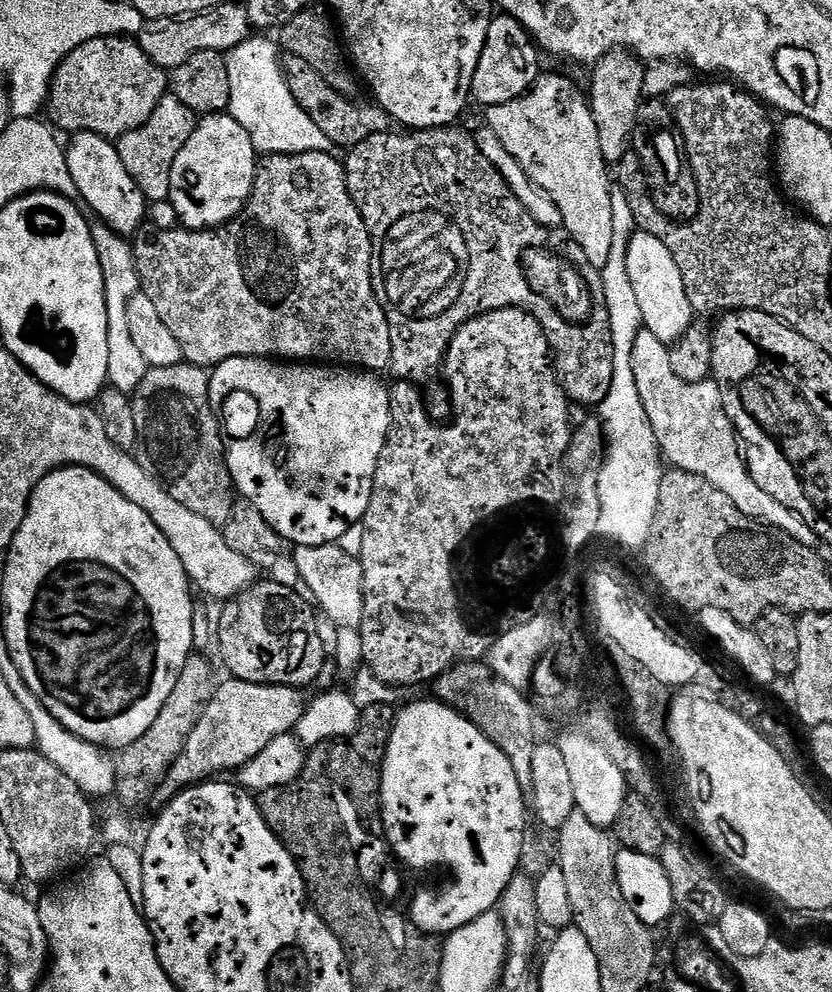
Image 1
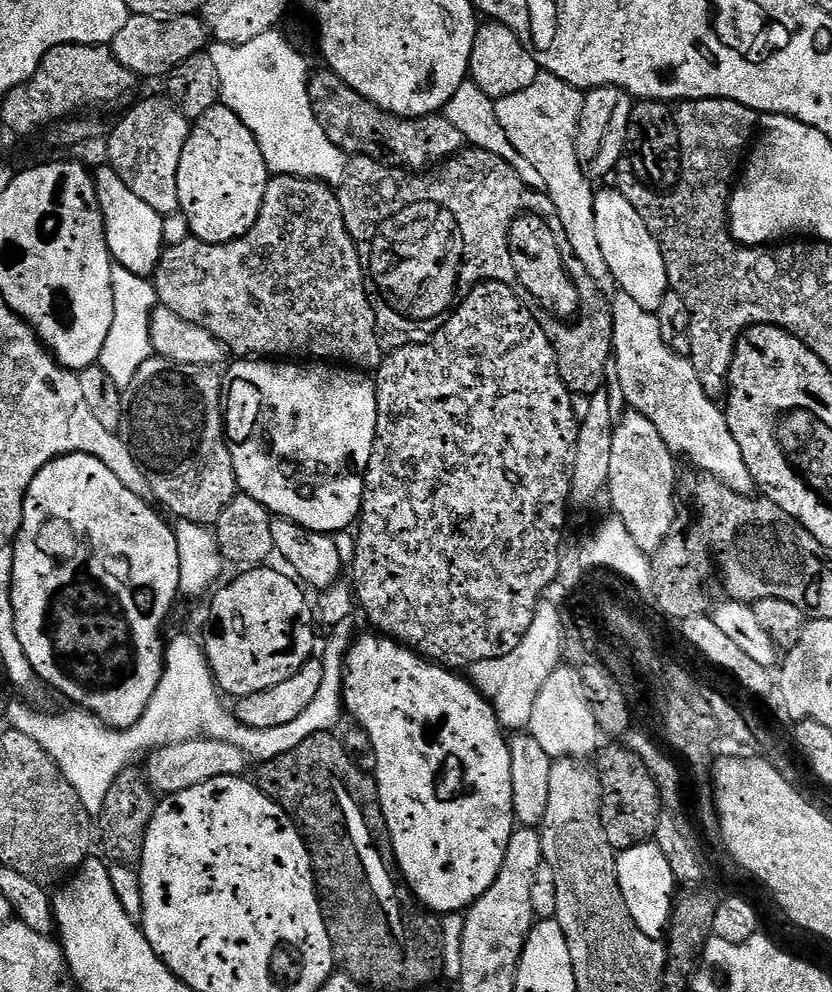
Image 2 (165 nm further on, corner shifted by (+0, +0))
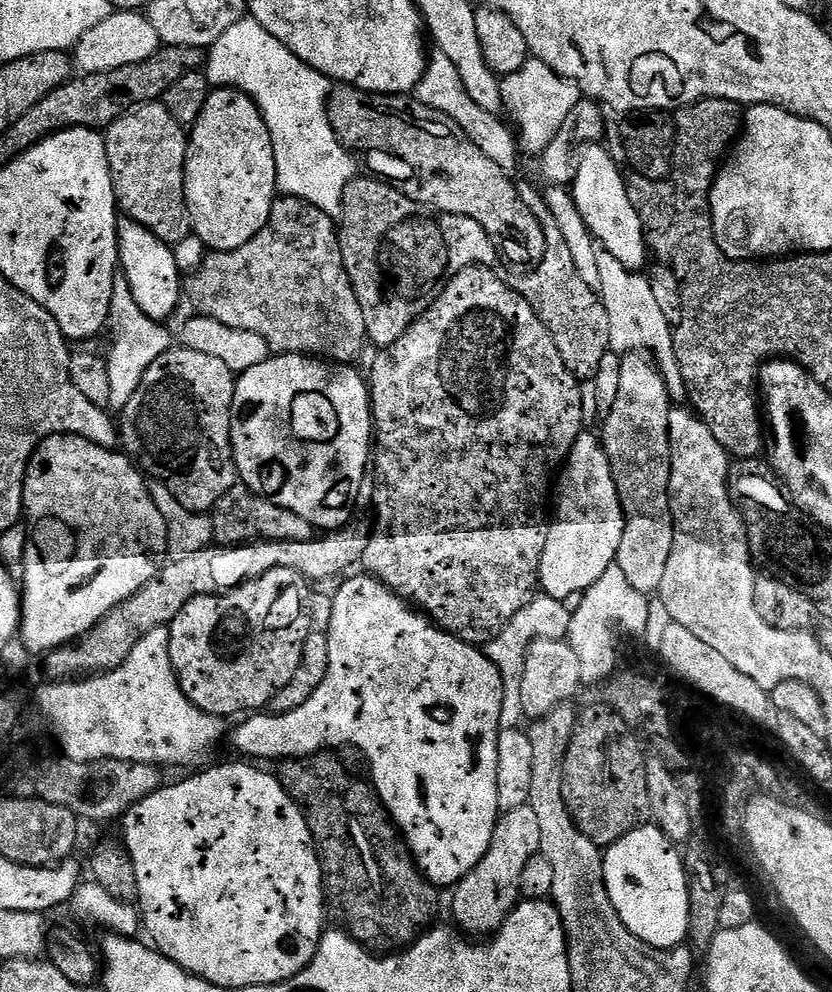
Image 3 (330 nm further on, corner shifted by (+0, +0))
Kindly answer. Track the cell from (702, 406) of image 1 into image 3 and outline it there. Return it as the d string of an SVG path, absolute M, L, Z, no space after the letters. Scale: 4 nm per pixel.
M597 247L596 253L602 281L602 286L598 291L606 306L606 318L610 318L609 349L617 354L627 354L637 350L649 353L662 374L664 385L668 387L669 397L676 402L683 401L686 393L682 370L678 366L678 358L672 341L674 328L666 322L666 317L658 307L648 276L622 266L622 262L614 258L614 254L610 254L602 247Z

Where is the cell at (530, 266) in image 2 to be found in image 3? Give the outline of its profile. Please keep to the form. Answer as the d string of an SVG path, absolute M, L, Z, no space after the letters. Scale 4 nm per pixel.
M337 83L328 93L328 121L334 130L336 139L340 141L341 148L347 148L349 152L357 157L364 156L365 166L372 171L369 173L373 177L383 178L385 181L398 186L405 196L409 196L412 199L413 205L420 206L420 204L425 204L426 207L433 208L433 213L436 214L474 218L474 222L478 222L478 226L482 226L482 230L486 230L486 234L495 244L496 250L500 253L506 268L508 264L509 270L516 272L512 274L524 274L520 272L525 272L525 274L531 273L542 262L544 257L544 231L538 222L538 218L534 218L534 214L526 206L526 202L522 202L519 187L515 183L512 185L513 177L509 173L504 172L502 166L498 166L498 162L494 162L494 158L486 158L486 154L482 154L482 150L478 146L474 146L474 142L470 142L470 138L461 130L458 122L454 122L446 114L426 106L422 101L408 94L403 96L379 96L377 92L363 92L349 84Z

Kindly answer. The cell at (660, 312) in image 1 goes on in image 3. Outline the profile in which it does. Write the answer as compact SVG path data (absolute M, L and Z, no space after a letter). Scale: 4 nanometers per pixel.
M589 146L583 149L577 163L576 181L570 185L570 191L576 200L580 217L592 231L592 238L597 245L614 254L622 266L640 270L644 263L649 263L650 257L650 249L644 239L644 227L628 197L625 173L620 173L615 158L602 147Z

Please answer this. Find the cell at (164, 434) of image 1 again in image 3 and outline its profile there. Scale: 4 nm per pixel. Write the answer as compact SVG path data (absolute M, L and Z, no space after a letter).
M173 346L168 349L162 358L158 358L151 364L150 370L142 374L142 382L138 382L138 390L134 390L130 402L118 413L118 440L123 451L138 465L141 473L147 474L153 481L162 483L168 487L170 494L186 506L186 510L191 512L211 513L219 505L220 500L228 491L238 483L238 473L236 470L236 459L232 453L232 404L234 402L234 390L236 389L237 373L222 362L222 358L214 358L210 354L201 354L198 350L190 350L183 346Z

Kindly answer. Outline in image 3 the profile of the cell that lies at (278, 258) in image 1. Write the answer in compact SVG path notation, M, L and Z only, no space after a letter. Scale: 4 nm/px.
M281 195L276 199L272 203L270 218L266 222L266 226L262 226L262 230L258 230L258 234L254 234L254 238L250 238L250 242L246 242L246 246L238 246L238 250L230 250L229 252L209 251L202 263L195 270L187 273L182 284L182 292L187 303L188 300L192 303L191 311L195 315L214 318L214 322L222 322L222 326L230 326L234 330L250 330L250 334L262 334L262 338L266 338L269 349L276 354L299 354L323 358L337 364L351 365L356 362L352 360L359 358L360 351L363 350L364 344L366 345L368 340L366 318L362 318L362 306L358 302L358 294L354 294L354 286L346 274L346 266L340 249L337 221L322 210L318 210L318 206L314 206L302 198Z

